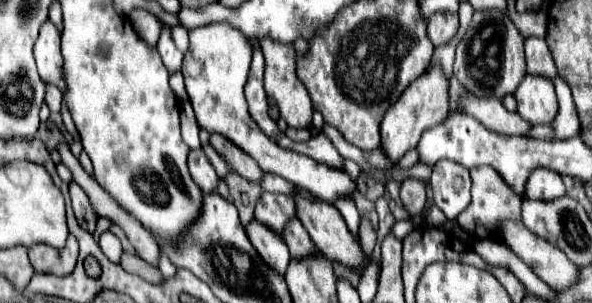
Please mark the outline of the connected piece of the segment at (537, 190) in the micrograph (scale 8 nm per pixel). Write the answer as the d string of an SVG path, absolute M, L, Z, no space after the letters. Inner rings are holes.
M536 167L526 181L526 197L528 199L554 199L566 193L562 177L558 171L548 167Z

